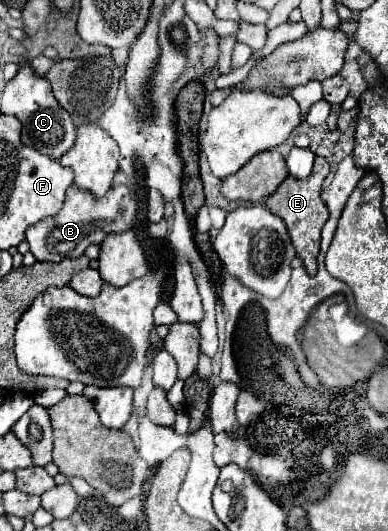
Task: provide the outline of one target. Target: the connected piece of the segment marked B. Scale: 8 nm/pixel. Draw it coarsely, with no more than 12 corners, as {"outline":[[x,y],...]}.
{"outline":[[125,185],[103,199],[67,189],[61,211],[27,229],[37,261],[85,253],[127,231],[137,203]]}

